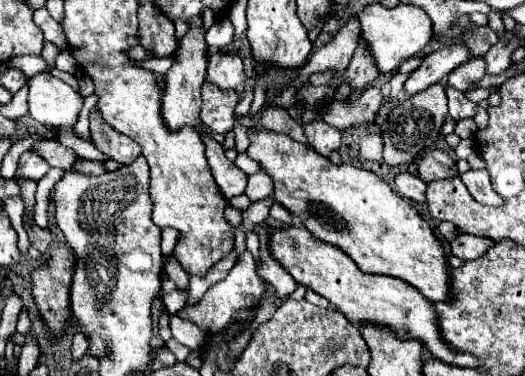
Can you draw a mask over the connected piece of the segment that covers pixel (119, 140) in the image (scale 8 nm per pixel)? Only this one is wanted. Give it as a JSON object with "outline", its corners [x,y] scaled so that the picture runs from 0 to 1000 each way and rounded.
{"outline":[[[175,290],[175,301],[171,301],[171,354],[175,354],[179,391],[232,439],[244,439],[270,412],[267,386],[259,375],[251,375],[248,364],[236,364],[232,354],[206,338],[183,306],[183,290]]]}

